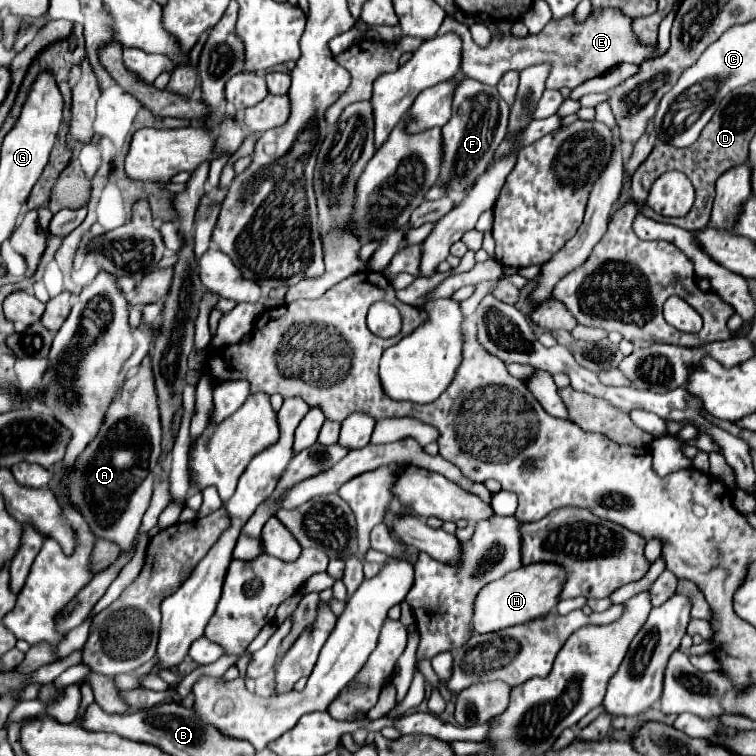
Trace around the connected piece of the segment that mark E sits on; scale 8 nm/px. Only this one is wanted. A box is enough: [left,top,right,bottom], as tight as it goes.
[437,8,655,88]

